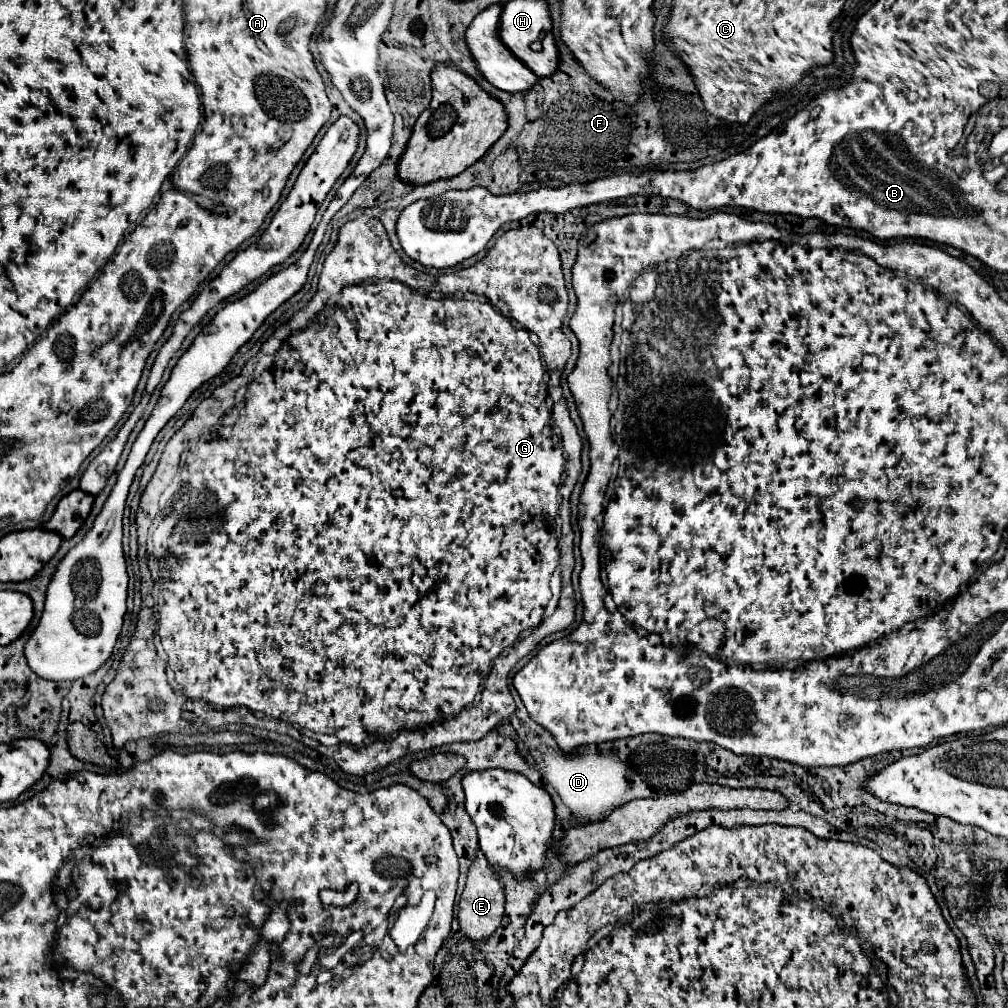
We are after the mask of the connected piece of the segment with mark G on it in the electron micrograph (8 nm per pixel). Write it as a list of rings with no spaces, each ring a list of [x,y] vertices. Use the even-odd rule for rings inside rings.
[[[359,215],[357,219],[347,221],[347,223],[339,229],[339,241],[337,241],[335,249],[327,255],[325,265],[323,265],[323,273],[321,273],[321,277],[319,277],[319,289],[317,289],[319,301],[327,301],[331,295],[337,295],[339,291],[341,291],[339,301],[337,301],[333,307],[327,305],[323,311],[319,311],[319,315],[315,315],[315,319],[311,319],[311,327],[305,327],[303,331],[295,331],[295,335],[291,335],[291,339],[287,339],[287,343],[283,343],[283,347],[279,347],[279,351],[275,351],[275,355],[267,355],[267,357],[263,359],[263,363],[267,363],[267,365],[257,365],[255,375],[253,375],[251,383],[247,385],[247,391],[245,391],[243,401],[235,403],[235,407],[231,407],[231,409],[227,411],[229,397],[233,395],[233,393],[229,393],[231,385],[229,385],[229,381],[227,381],[225,385],[217,387],[211,397],[207,397],[207,399],[203,399],[203,401],[199,403],[199,407],[197,407],[195,413],[193,413],[193,425],[191,425],[191,419],[189,419],[189,421],[177,431],[177,435],[173,435],[173,439],[167,443],[167,447],[165,447],[165,451],[163,451],[163,455],[161,455],[161,461],[159,461],[159,465],[157,465],[157,469],[155,469],[155,473],[153,473],[153,477],[151,477],[151,481],[147,483],[147,487],[145,487],[145,491],[143,491],[143,495],[141,495],[141,503],[139,503],[139,507],[137,507],[135,521],[137,533],[139,533],[139,553],[137,553],[137,559],[139,559],[139,565],[141,565],[141,595],[143,595],[143,603],[141,603],[141,611],[139,611],[139,615],[137,615],[137,627],[135,627],[135,633],[133,633],[133,637],[131,637],[131,643],[125,647],[125,653],[123,653],[123,657],[121,657],[117,675],[115,675],[115,679],[107,685],[107,689],[105,689],[105,693],[103,693],[103,701],[101,701],[103,715],[105,715],[105,721],[107,721],[107,727],[111,729],[111,737],[113,737],[115,749],[121,749],[127,741],[137,741],[137,739],[151,737],[151,735],[161,735],[161,733],[175,733],[175,731],[179,731],[179,717],[183,717],[181,695],[167,683],[165,661],[161,661],[159,655],[157,655],[157,649],[155,649],[155,643],[153,643],[155,621],[157,621],[157,635],[161,637],[161,645],[163,645],[163,649],[165,649],[165,653],[167,653],[167,657],[169,657],[167,663],[173,667],[173,671],[175,671],[175,681],[181,685],[183,693],[185,693],[189,699],[203,699],[203,701],[211,703],[213,707],[217,707],[217,709],[219,709],[219,717],[223,717],[223,727],[229,725],[229,723],[237,723],[237,707],[233,707],[233,705],[241,705],[241,707],[247,707],[247,709],[251,709],[251,711],[261,711],[261,713],[265,713],[265,715],[269,715],[269,717],[273,717],[273,719],[283,719],[283,721],[287,721],[287,723],[299,723],[299,727],[307,727],[309,731],[313,731],[313,733],[311,733],[311,747],[319,747],[319,751],[323,751],[323,771],[329,769],[329,755],[331,755],[331,779],[333,779],[333,761],[335,761],[335,769],[341,769],[341,771],[345,771],[347,775],[363,777],[365,773],[377,771],[377,769],[381,769],[381,767],[385,767],[385,765],[389,765],[389,763],[401,759],[401,757],[403,757],[405,753],[409,753],[409,751],[429,749],[429,747],[421,747],[421,745],[437,745],[437,741],[433,743],[433,735],[439,733],[435,721],[443,721],[443,719],[447,719],[447,717],[453,717],[453,715],[457,715],[465,705],[473,703],[477,691],[481,689],[483,679],[487,677],[487,673],[489,673],[491,667],[493,667],[493,661],[495,661],[505,649],[509,649],[509,647],[519,639],[519,635],[521,635],[523,631],[527,631],[527,629],[533,631],[533,629],[541,623],[541,619],[543,619],[543,611],[545,611],[545,607],[547,607],[547,603],[549,603],[549,599],[551,599],[549,579],[551,579],[551,573],[555,571],[555,567],[557,567],[557,563],[559,563],[557,535],[555,535],[555,519],[557,519],[557,509],[559,509],[559,501],[557,501],[559,495],[561,495],[561,499],[563,499],[561,509],[559,509],[559,515],[561,515],[561,519],[563,519],[563,533],[561,533],[561,539],[559,539],[559,549],[563,551],[563,563],[561,563],[561,567],[563,567],[563,573],[561,573],[561,575],[563,575],[563,591],[561,591],[559,607],[557,607],[557,611],[555,611],[551,617],[543,619],[543,623],[541,623],[527,639],[517,641],[511,655],[527,655],[543,637],[547,637],[547,635],[551,635],[551,633],[557,633],[557,631],[561,631],[561,629],[567,629],[567,627],[573,623],[573,619],[575,619],[575,599],[573,599],[573,587],[571,587],[571,571],[573,571],[573,529],[571,529],[569,497],[571,497],[573,487],[575,487],[575,483],[577,483],[577,479],[579,479],[579,473],[581,473],[583,441],[581,441],[581,437],[579,437],[579,433],[577,433],[575,423],[573,423],[571,417],[569,417],[567,403],[565,403],[565,399],[563,399],[561,385],[559,385],[561,371],[563,371],[567,359],[571,357],[571,343],[569,343],[569,339],[567,339],[567,337],[563,335],[563,331],[561,331],[561,321],[563,321],[563,317],[565,317],[565,313],[567,313],[569,297],[567,297],[567,289],[565,289],[565,281],[563,281],[563,267],[561,267],[559,251],[557,251],[557,247],[553,245],[553,241],[547,239],[547,237],[545,237],[539,229],[535,229],[535,227],[521,227],[521,229],[505,231],[505,233],[495,241],[495,245],[489,249],[489,253],[485,255],[485,259],[481,259],[477,265],[473,265],[473,267],[467,269],[461,269],[461,271],[455,271],[455,273],[442,274],[435,279],[431,279],[431,275],[417,273],[413,267],[409,267],[407,263],[403,263],[403,259],[401,259],[401,257],[397,255],[397,251],[391,247],[389,237],[387,237],[387,233],[385,233],[385,229],[383,229],[383,225],[379,223],[377,217]],[[372,279],[398,280],[401,281],[401,283],[379,283],[379,281],[375,281],[375,283],[364,283]],[[407,285],[413,287],[413,289],[427,289],[427,291],[436,289],[444,294],[454,294],[457,291],[463,291],[463,293],[471,291],[471,293],[477,293],[477,295],[480,294],[483,295],[483,297],[487,297],[487,299],[491,299],[491,303],[493,303],[495,307],[499,307],[499,311],[501,311],[503,315],[507,315],[507,317],[499,315],[489,303],[467,301],[467,299],[455,299],[455,297],[431,299],[431,297],[427,297],[427,295],[421,295],[421,293],[411,291]],[[509,319],[515,319],[515,321],[521,323],[525,329],[537,333],[537,335],[539,335],[539,349],[537,349],[537,345],[531,343],[529,333],[527,333],[525,329],[513,327],[513,323],[511,323]],[[539,351],[541,351],[543,361],[545,361],[545,365],[547,365],[547,369],[549,369],[549,375],[551,375],[549,391],[551,391],[551,399],[553,399],[553,403],[555,403],[555,405],[553,405],[553,415],[555,415],[555,425],[561,429],[563,445],[565,445],[565,449],[567,449],[567,453],[569,453],[567,469],[565,469],[565,459],[563,459],[563,453],[561,453],[561,447],[559,447],[561,437],[555,433],[555,429],[553,429],[553,425],[551,425],[551,413],[549,413],[549,409],[547,409],[547,405],[545,405],[547,385],[543,383],[543,375],[545,375],[545,373],[543,373],[543,363],[541,363]],[[563,471],[567,473],[567,477],[565,477],[565,481],[563,481],[563,485],[561,485],[561,491],[559,491],[559,479],[563,477]],[[319,733],[335,735],[339,741],[335,741],[335,743],[323,743],[323,739],[321,739]]]

